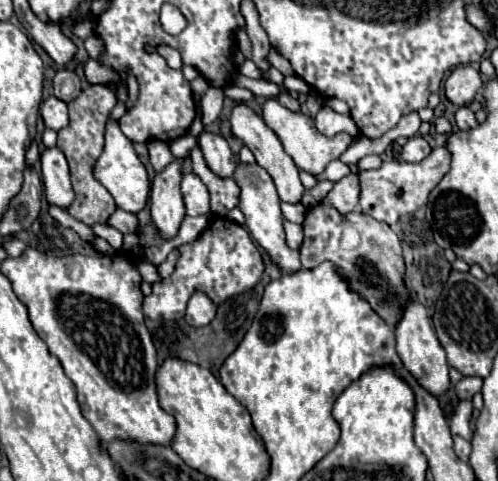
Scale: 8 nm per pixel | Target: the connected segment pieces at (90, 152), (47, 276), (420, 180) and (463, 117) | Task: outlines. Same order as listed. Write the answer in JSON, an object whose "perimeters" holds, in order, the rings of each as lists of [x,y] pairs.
{"perimeters":[[[[93,84],[93,86],[85,88],[73,102],[69,102],[69,126],[59,130],[59,134],[57,134],[59,136],[57,148],[65,154],[65,158],[69,162],[71,182],[73,182],[73,190],[77,194],[75,202],[69,206],[67,212],[89,226],[105,224],[109,220],[109,216],[117,210],[115,200],[111,198],[107,188],[101,186],[101,182],[91,174],[99,154],[103,152],[103,132],[105,132],[107,114],[113,110],[115,104],[117,104],[117,98],[109,90],[109,86]]],[[[27,248],[19,258],[7,258],[1,264],[1,272],[11,280],[13,292],[27,306],[29,320],[39,334],[39,338],[49,346],[49,352],[59,358],[65,374],[71,378],[77,390],[77,402],[83,416],[99,434],[101,442],[107,444],[115,438],[137,440],[143,444],[163,444],[169,446],[175,434],[175,418],[167,414],[157,404],[155,370],[157,370],[157,350],[153,346],[151,334],[143,322],[141,302],[141,274],[137,270],[137,260],[123,252],[113,256],[45,256],[33,248]]],[[[439,146],[439,148],[433,148],[431,154],[417,164],[409,164],[409,162],[401,162],[401,160],[387,160],[387,162],[383,162],[383,166],[379,170],[361,170],[359,172],[359,178],[361,178],[359,206],[365,214],[373,216],[375,220],[395,224],[403,214],[415,212],[423,204],[427,204],[429,192],[447,174],[449,164],[451,164],[451,154],[449,154],[447,146]]],[[[463,106],[463,108],[457,110],[457,114],[455,114],[455,122],[457,122],[459,130],[471,130],[471,128],[479,126],[477,120],[475,120],[475,112],[473,112],[469,106]]]]}

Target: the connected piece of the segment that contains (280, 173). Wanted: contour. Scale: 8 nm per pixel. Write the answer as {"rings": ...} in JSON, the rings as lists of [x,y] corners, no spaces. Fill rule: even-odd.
{"rings":[[[237,104],[237,106],[231,110],[231,118],[229,118],[229,120],[231,120],[233,134],[253,152],[257,164],[263,166],[263,168],[269,172],[269,176],[273,178],[273,182],[275,182],[275,186],[277,186],[279,198],[281,198],[283,202],[291,202],[291,204],[299,202],[301,196],[303,196],[303,192],[305,192],[305,188],[303,188],[303,184],[301,184],[301,180],[299,180],[297,166],[295,166],[293,158],[283,150],[283,144],[279,142],[279,136],[277,136],[269,126],[265,126],[263,118],[261,118],[253,108],[249,108],[247,104]]]}

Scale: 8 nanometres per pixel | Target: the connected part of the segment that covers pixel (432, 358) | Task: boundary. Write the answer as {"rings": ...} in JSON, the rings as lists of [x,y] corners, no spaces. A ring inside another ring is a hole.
{"rings":[[[411,300],[409,306],[403,312],[401,322],[395,328],[395,336],[397,336],[397,354],[403,362],[403,366],[407,368],[407,372],[417,380],[417,384],[421,384],[429,394],[433,396],[441,396],[449,392],[449,364],[447,364],[447,354],[443,350],[443,346],[439,344],[433,324],[427,318],[425,308],[417,302]]]}

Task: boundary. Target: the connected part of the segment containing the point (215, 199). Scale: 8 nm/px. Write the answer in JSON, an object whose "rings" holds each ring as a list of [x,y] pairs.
{"rings":[[[199,148],[191,150],[191,162],[193,172],[203,180],[211,194],[211,212],[217,216],[225,216],[229,210],[233,210],[239,204],[239,186],[233,178],[219,178],[209,170],[209,166],[203,160],[203,154]]]}

